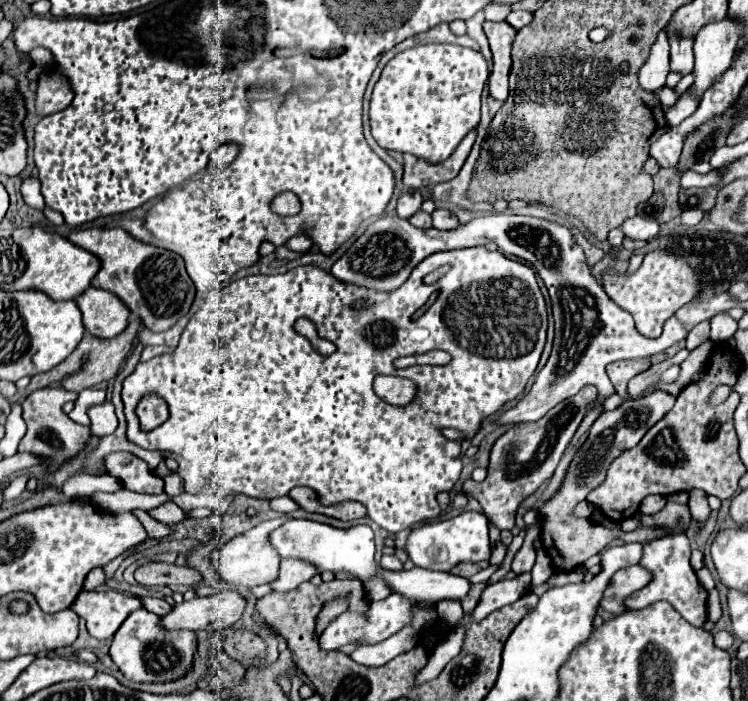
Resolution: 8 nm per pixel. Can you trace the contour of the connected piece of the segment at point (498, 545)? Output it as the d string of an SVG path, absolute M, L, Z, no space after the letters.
M490 525L490 533L492 533L492 557L490 557L490 563L502 563L506 553L508 553L508 547L500 541L500 531Z

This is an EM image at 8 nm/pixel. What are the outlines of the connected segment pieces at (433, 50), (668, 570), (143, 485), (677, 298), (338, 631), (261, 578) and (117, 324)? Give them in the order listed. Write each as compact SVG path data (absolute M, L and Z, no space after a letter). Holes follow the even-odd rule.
M422 45L398 53L374 85L370 99L370 127L380 147L412 153L428 163L448 159L460 141L480 123L480 95L488 79L488 63L480 51L460 45Z
M666 535L666 537L660 537L660 539L652 539L652 541L646 541L644 543L644 549L642 549L642 559L640 559L640 565L644 565L644 569L652 575L652 581L632 593L628 599L626 599L626 607L628 609L644 609L648 605L652 605L654 601L668 601L688 623L696 625L696 627L702 627L704 621L706 621L706 589L698 583L696 575L694 575L694 569L690 567L690 541L686 535Z
M112 453L106 457L106 469L110 475L118 477L126 489L136 493L162 493L164 481L154 475L148 465L136 455Z
M664 251L648 253L640 265L640 269L634 275L614 275L612 271L604 273L604 291L612 301L620 305L620 297L624 297L622 309L630 311L636 319L636 329L646 337L660 337L662 325L668 317L672 317L682 305L692 301L698 287L698 277L692 273L688 263L682 257L674 257ZM670 287L670 289L668 289Z
M390 593L382 601L372 601L368 615L346 611L340 617L336 617L322 631L322 635L320 635L320 647L322 649L338 649L338 647L354 643L354 641L364 641L366 645L384 641L386 637L390 637L392 633L396 633L396 631L400 631L402 627L408 625L408 605L412 605L412 601L408 601L406 597L400 597L400 593Z
M272 519L272 521L264 521L236 537L232 537L226 545L222 545L220 549L214 549L208 555L210 567L216 571L216 575L228 583L228 585L244 585L244 587L256 587L256 585L266 585L272 579L276 579L278 573L278 565L280 565L280 557L278 553L272 549L270 541L268 541L268 533L272 529L276 529L278 525L282 525L282 519Z
M88 287L76 299L76 305L82 311L84 329L94 337L102 339L116 337L128 325L130 317L128 307L114 293L108 293L104 289Z

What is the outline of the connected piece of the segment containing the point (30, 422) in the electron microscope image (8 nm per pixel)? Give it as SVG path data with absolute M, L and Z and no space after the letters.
M40 389L30 393L24 399L24 421L28 425L28 431L24 439L20 441L18 451L26 451L32 455L38 455L42 459L56 459L56 471L68 463L72 457L76 457L80 451L84 451L86 441L90 439L90 427L84 427L76 421L72 421L64 411L62 405L70 399L76 399L76 393L64 391L64 389Z

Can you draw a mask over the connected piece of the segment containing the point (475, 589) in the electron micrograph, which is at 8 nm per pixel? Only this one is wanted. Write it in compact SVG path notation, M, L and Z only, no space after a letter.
M486 583L473 584L468 595L461 601L464 613L471 613L478 604Z

